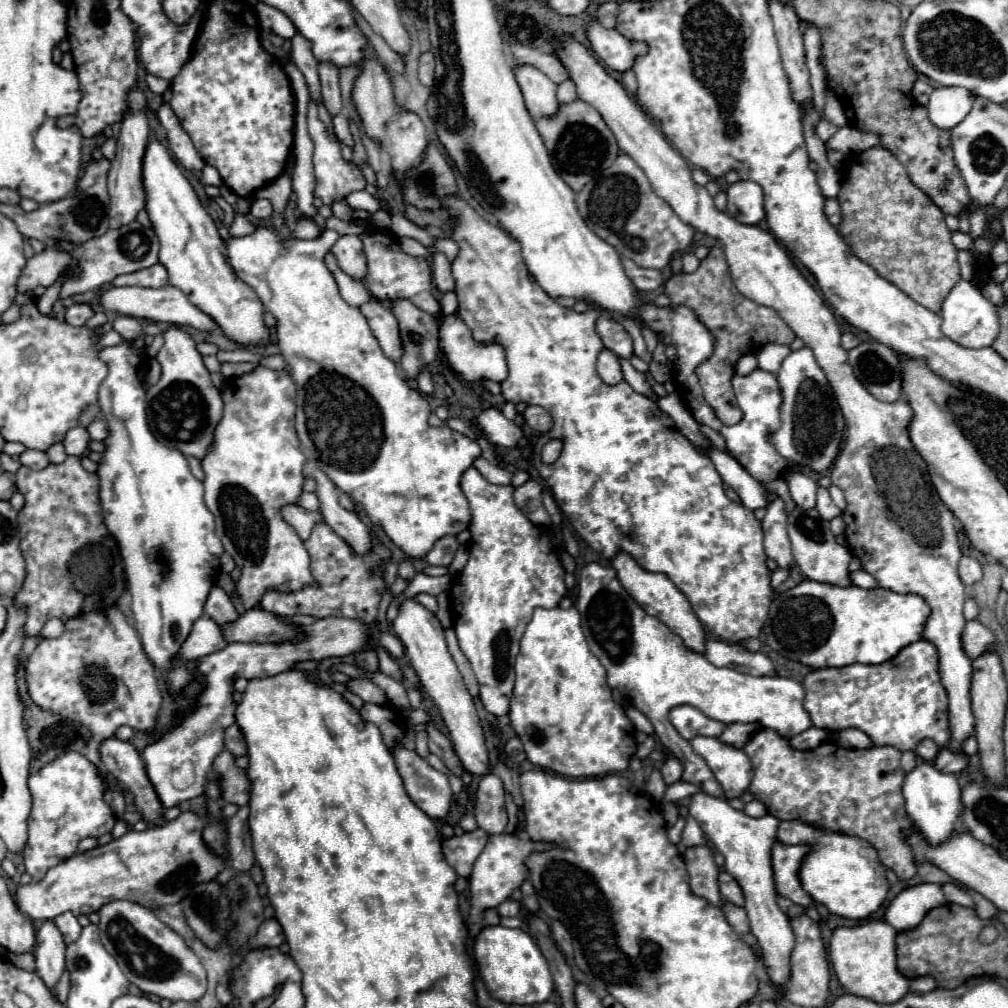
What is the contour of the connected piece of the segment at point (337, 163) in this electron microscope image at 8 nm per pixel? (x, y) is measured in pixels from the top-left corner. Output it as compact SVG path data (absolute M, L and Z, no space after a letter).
M311 101L309 103L309 113L307 113L307 131L309 131L309 137L313 139L313 145L315 145L315 153L313 153L313 165L315 165L315 179L317 179L317 185L315 185L315 197L319 197L325 205L331 205L333 201L341 201L345 199L349 193L353 191L361 191L365 189L367 181L361 173L361 169L351 163L351 161L345 161L343 155L341 155L341 145L337 141L337 137L325 127L325 123L319 119L317 115L317 105Z

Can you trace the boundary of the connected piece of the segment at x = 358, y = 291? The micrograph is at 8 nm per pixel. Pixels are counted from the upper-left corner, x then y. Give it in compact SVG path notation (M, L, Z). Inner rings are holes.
M327 253L325 263L327 263L329 271L333 273L333 277L335 277L337 285L339 285L341 297L343 297L349 305L361 307L363 303L367 303L367 301L371 299L369 293L367 293L367 289L363 287L361 281L355 281L355 279L351 279L351 277L347 277L347 275L339 269L339 265L337 265L337 261L335 261L335 257L333 257L333 253Z

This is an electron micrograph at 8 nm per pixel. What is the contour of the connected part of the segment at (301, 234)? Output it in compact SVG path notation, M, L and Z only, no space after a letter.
M299 219L297 227L293 229L293 235L297 239L317 239L321 235L321 229L317 223L311 223L309 219Z

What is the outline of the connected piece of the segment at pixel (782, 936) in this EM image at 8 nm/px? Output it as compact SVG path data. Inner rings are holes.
M695 793L689 803L689 815L697 819L703 833L713 841L715 849L725 857L725 871L737 879L745 895L745 911L749 915L751 933L757 937L763 949L761 961L765 973L773 985L781 985L789 977L789 955L795 945L795 935L791 933L789 917L777 905L777 893L771 869L771 847L775 843L775 833L779 819L765 815L753 819L743 811L733 809L727 799L717 799L707 793Z

